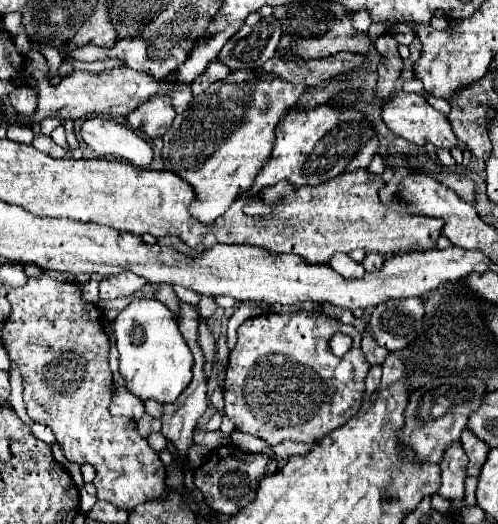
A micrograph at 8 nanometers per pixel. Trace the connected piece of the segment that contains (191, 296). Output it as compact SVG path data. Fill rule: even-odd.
M175 285L173 286L173 290L180 300L183 300L193 306L198 305L201 299L201 295L191 289Z

